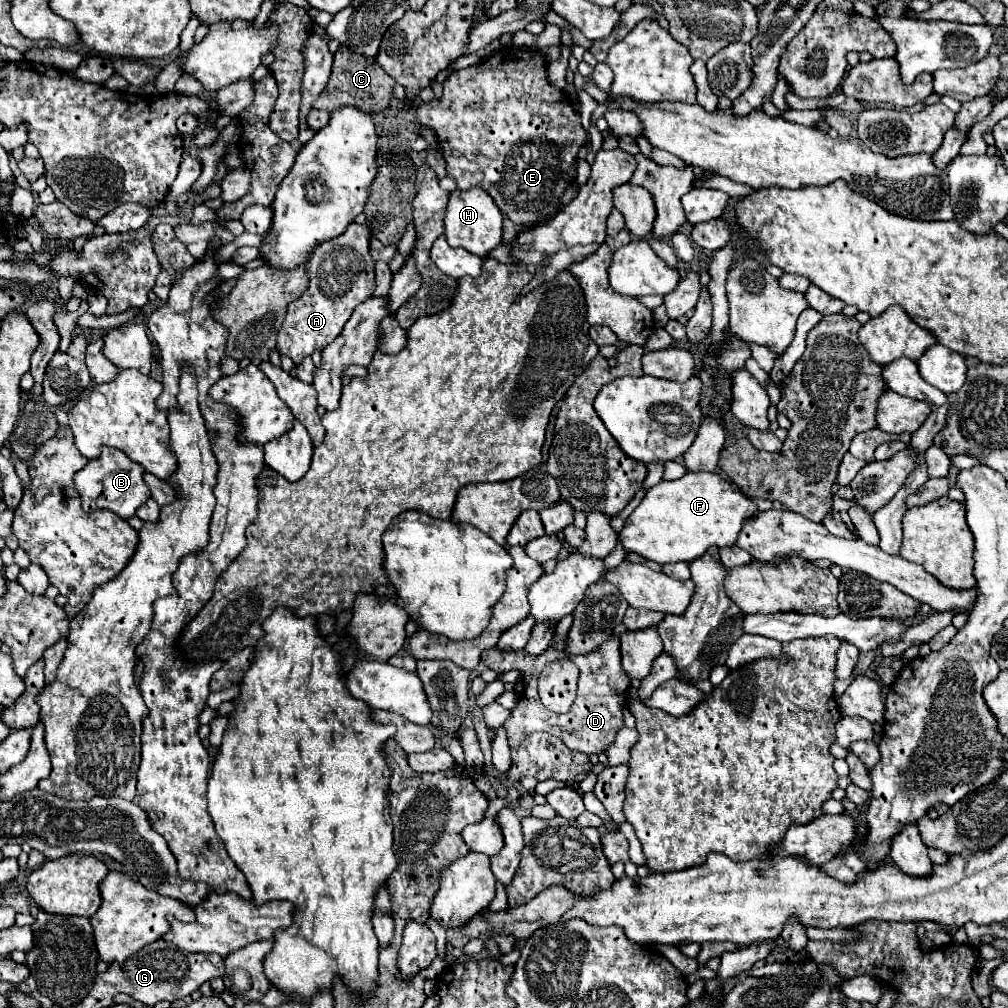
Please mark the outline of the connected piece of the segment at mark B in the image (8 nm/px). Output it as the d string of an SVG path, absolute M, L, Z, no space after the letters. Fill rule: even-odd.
M104 447L102 455L98 459L88 461L88 465L76 473L74 481L76 481L76 489L80 493L84 511L90 513L96 509L108 509L108 511L120 515L122 519L128 519L136 513L136 509L140 505L144 505L144 501L150 499L150 489L142 477L144 477L142 465L136 465L134 461L130 461L118 449Z

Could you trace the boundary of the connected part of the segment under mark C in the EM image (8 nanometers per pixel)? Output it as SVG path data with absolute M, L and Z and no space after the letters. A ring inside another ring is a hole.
M340 47L334 53L334 65L332 65L332 75L330 81L320 93L320 97L312 103L312 109L324 109L324 111L334 111L340 107L358 107L366 113L380 113L390 107L390 91L396 85L396 81L384 73L384 69L372 59L372 57L362 57L356 53L350 53L346 47Z

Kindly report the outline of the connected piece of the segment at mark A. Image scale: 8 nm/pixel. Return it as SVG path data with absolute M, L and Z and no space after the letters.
M350 223L340 237L318 245L312 251L308 261L308 291L288 305L286 319L278 331L276 349L280 355L288 355L294 365L300 365L302 359L310 357L314 351L324 351L324 347L340 335L354 307L374 295L374 259L368 251L368 243L370 229L366 225Z

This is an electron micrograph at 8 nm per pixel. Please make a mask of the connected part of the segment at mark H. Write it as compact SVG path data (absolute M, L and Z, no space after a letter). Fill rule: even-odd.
M472 187L468 191L456 189L450 193L450 203L446 207L444 235L446 235L450 247L462 247L462 249L486 259L488 253L492 249L496 249L502 241L502 213L496 207L496 203L492 201L492 197L488 197L488 193L484 193L484 189L480 189L480 187Z

